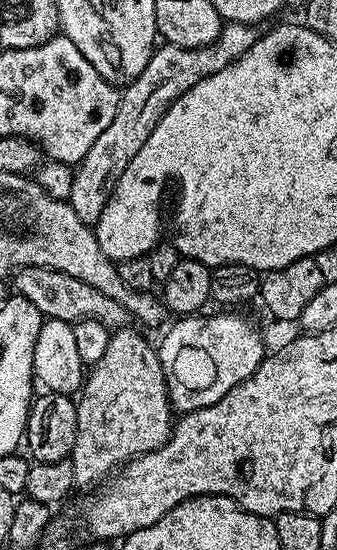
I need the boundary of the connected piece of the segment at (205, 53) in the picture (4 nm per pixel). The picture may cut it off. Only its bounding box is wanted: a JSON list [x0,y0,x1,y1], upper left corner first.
[67,23,258,226]

